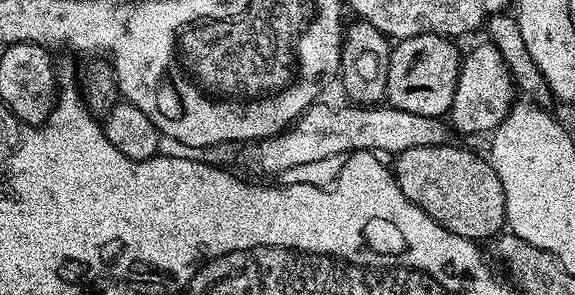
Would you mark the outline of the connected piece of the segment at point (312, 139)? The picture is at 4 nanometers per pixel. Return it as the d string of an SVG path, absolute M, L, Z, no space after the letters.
M316 101L312 107L299 116L294 123L278 135L260 139L251 149L243 153L243 167L255 175L282 176L285 169L308 164L309 161L323 161L325 157L343 155L352 151L374 151L387 149L396 156L400 151L414 147L438 147L444 142L442 118L421 113L409 113L390 105L365 107L346 105L334 107L331 103Z

